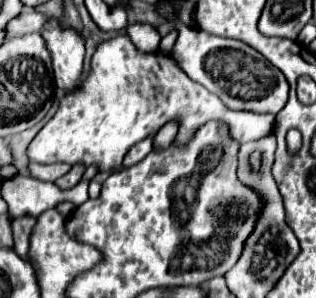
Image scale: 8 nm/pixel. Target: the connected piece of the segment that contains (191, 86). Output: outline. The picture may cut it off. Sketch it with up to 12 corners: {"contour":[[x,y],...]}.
{"contour":[[102,41],[28,145],[36,163],[122,169],[128,149],[208,121],[236,143],[274,115],[232,111],[178,61]]}

